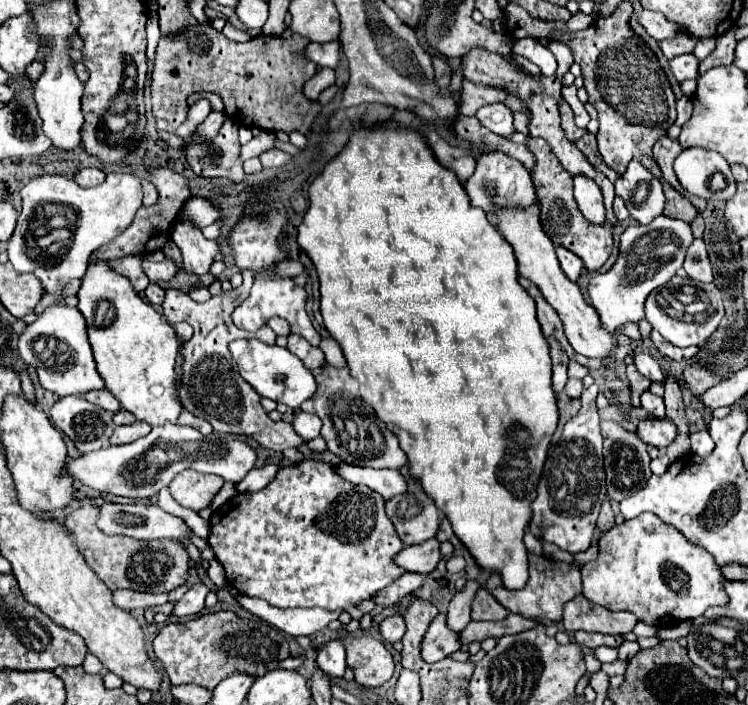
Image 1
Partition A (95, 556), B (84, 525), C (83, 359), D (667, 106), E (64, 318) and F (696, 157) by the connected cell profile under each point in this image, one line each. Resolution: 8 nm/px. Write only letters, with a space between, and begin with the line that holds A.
A B
C E
D
F

